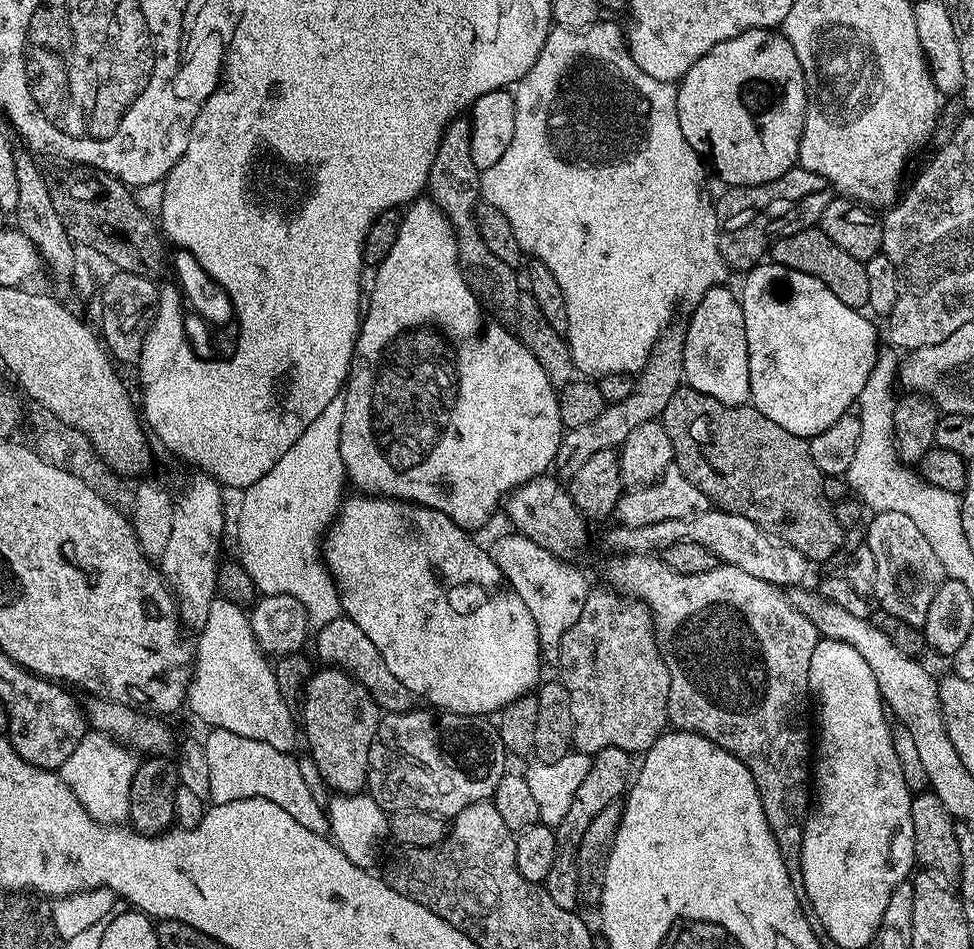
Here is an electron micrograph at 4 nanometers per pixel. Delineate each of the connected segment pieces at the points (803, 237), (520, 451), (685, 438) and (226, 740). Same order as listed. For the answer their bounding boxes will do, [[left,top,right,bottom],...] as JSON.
[[770,226,870,310],[340,198,562,530],[662,386,845,562],[202,730,329,834]]

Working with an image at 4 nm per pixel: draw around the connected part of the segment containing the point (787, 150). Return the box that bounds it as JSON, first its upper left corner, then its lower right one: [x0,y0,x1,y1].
[676,28,808,188]

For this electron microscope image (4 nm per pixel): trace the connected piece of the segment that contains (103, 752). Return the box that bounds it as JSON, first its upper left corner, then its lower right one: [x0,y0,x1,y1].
[58,730,138,824]

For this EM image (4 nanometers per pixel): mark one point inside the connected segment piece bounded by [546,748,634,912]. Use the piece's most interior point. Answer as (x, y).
(608, 779)

